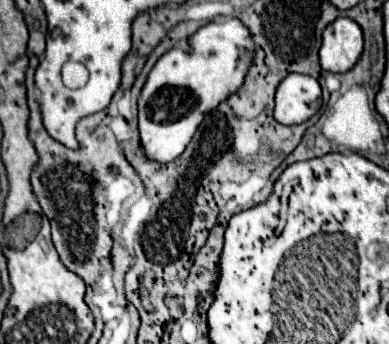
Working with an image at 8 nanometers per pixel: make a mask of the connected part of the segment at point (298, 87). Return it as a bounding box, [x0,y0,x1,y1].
[274,73,322,125]

